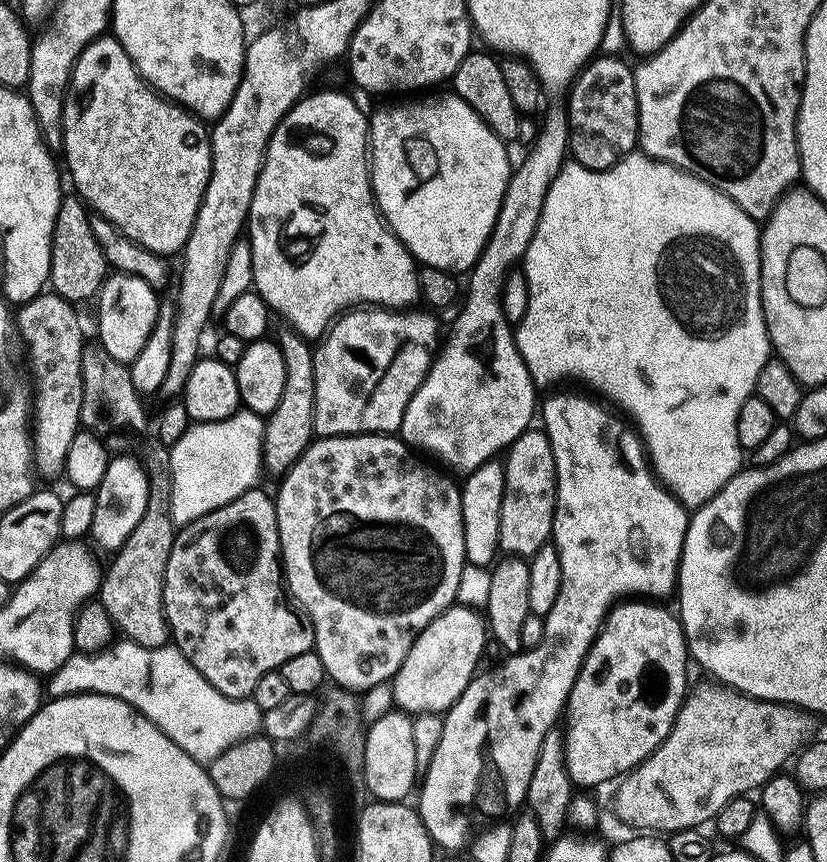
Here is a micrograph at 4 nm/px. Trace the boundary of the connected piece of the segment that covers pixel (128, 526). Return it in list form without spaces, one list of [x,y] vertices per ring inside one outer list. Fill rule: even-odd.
[[[120,456],[117,460],[115,457],[106,470],[106,478],[102,478],[102,486],[96,489],[94,495],[96,509],[91,543],[101,553],[120,552],[122,546],[126,546],[126,538],[130,538],[130,534],[134,534],[134,529],[141,524],[142,518],[146,518],[146,510],[152,497],[147,467],[141,461],[139,464],[132,456]]]

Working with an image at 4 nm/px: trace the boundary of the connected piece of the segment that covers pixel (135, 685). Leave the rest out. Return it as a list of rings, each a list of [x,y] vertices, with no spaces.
[[[116,642],[96,655],[72,655],[70,660],[56,673],[50,676],[46,684],[46,692],[52,700],[64,700],[68,696],[109,696],[126,702],[135,712],[141,712],[170,742],[177,744],[182,751],[190,754],[199,764],[211,766],[218,757],[226,754],[238,742],[246,742],[261,731],[264,715],[255,699],[235,700],[226,698],[226,694],[218,694],[190,662],[186,662],[186,654],[182,654],[175,646],[167,648],[147,648],[131,642]]]

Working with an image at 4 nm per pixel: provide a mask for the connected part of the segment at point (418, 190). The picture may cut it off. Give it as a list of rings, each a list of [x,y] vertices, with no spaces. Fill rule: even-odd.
[[[428,94],[423,98],[412,98],[409,104],[396,104],[393,108],[384,108],[380,113],[375,117],[374,115],[370,120],[370,171],[372,174],[372,192],[376,196],[376,207],[380,209],[380,215],[384,217],[385,224],[391,228],[392,233],[394,233],[399,240],[404,243],[406,250],[413,258],[415,258],[417,265],[426,267],[426,268],[437,268],[443,272],[451,272],[453,274],[463,274],[471,273],[472,269],[476,267],[476,264],[480,260],[480,255],[483,254],[484,248],[488,245],[488,239],[491,238],[492,232],[496,229],[496,223],[498,222],[498,214],[502,210],[502,202],[506,198],[506,190],[508,189],[508,183],[512,180],[512,173],[514,171],[514,163],[508,157],[508,150],[510,150],[509,145],[503,140],[500,140],[499,137],[492,132],[490,126],[479,116],[478,113],[473,111],[473,108],[470,105],[464,103],[464,100],[458,95],[449,94],[449,96],[432,96],[436,94]],[[452,107],[460,108],[460,113],[452,112]]]

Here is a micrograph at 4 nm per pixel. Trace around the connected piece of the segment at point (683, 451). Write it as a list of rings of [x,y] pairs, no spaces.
[[[643,154],[628,156],[622,163],[616,164],[605,172],[592,172],[589,168],[584,168],[580,164],[568,162],[561,168],[560,173],[556,176],[556,181],[550,186],[546,204],[542,210],[542,218],[538,222],[538,230],[534,234],[534,242],[528,248],[528,254],[522,261],[522,275],[527,278],[528,289],[530,290],[530,310],[526,310],[526,318],[522,318],[522,322],[515,329],[516,345],[530,370],[537,389],[544,390],[544,388],[552,387],[552,389],[555,389],[560,386],[555,386],[555,384],[560,384],[563,380],[581,380],[582,383],[589,384],[593,388],[591,391],[597,397],[603,398],[609,405],[622,410],[623,415],[631,421],[636,431],[640,433],[640,439],[644,441],[648,459],[652,462],[652,471],[659,476],[660,483],[689,510],[706,506],[706,502],[713,500],[742,471],[743,464],[740,463],[746,459],[746,453],[738,442],[738,414],[742,414],[742,406],[746,406],[748,399],[756,392],[759,375],[762,374],[763,368],[766,367],[774,352],[772,341],[768,338],[768,327],[766,326],[764,303],[762,302],[762,254],[760,252],[744,252],[744,219],[747,217],[729,196],[722,194],[714,186],[702,182],[697,176],[691,176],[688,172],[683,172],[681,168],[664,164],[661,160],[651,160],[649,156]]]

